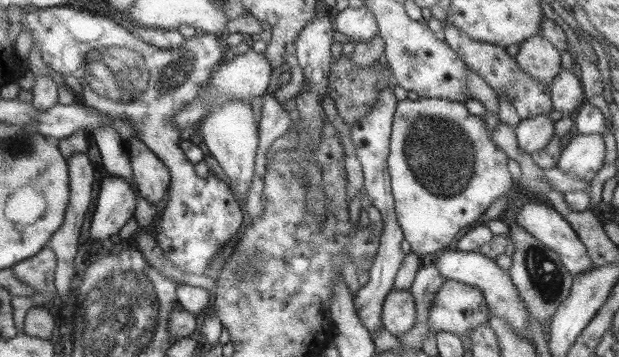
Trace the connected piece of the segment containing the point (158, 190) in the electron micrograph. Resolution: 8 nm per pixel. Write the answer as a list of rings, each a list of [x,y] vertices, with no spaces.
[[[138,136],[129,139],[128,148],[139,196],[154,205],[164,202],[171,181],[168,167]]]

